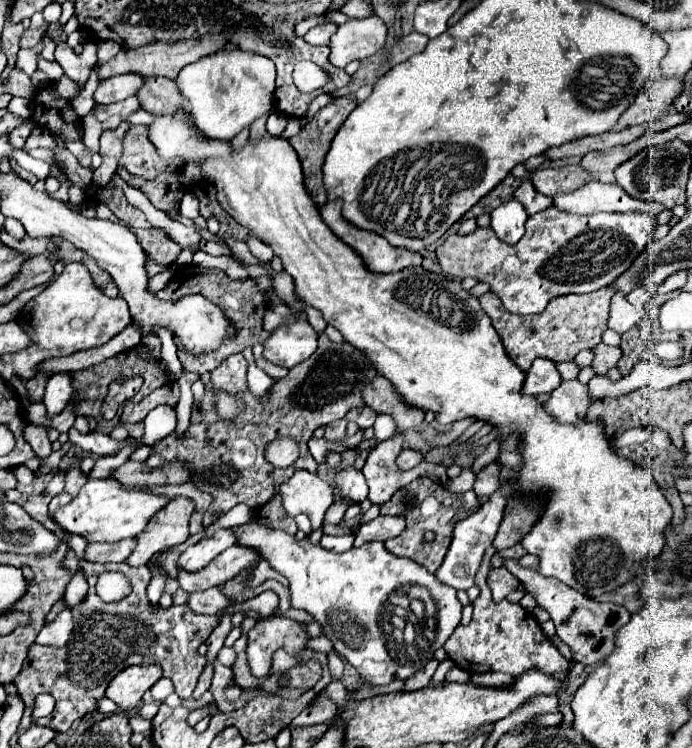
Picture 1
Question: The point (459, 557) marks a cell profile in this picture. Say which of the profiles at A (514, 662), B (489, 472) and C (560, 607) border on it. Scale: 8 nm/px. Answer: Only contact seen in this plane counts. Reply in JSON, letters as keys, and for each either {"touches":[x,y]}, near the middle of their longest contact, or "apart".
{"A":{"touches":[477,569]},"B":{"touches":[492,493]},"C":"apart"}

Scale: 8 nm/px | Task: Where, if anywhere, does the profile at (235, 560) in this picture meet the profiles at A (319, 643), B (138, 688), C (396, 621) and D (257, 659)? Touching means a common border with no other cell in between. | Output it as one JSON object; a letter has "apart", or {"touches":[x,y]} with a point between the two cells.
{"A":"apart","B":"apart","C":{"touches":[250,548]},"D":"apart"}

